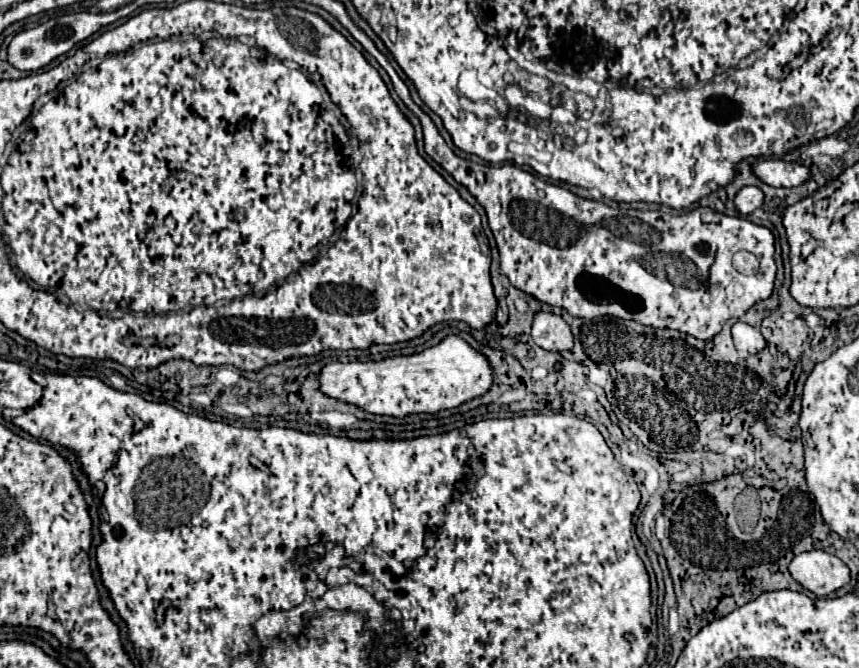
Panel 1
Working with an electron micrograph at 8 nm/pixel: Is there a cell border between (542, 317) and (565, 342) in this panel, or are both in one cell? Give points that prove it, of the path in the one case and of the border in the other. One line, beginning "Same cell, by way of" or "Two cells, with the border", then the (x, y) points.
Same cell, by way of (551, 324)

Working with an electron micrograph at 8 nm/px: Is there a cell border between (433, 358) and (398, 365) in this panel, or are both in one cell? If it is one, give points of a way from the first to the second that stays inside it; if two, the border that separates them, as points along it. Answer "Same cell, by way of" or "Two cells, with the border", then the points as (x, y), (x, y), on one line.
Same cell, by way of (416, 360)

